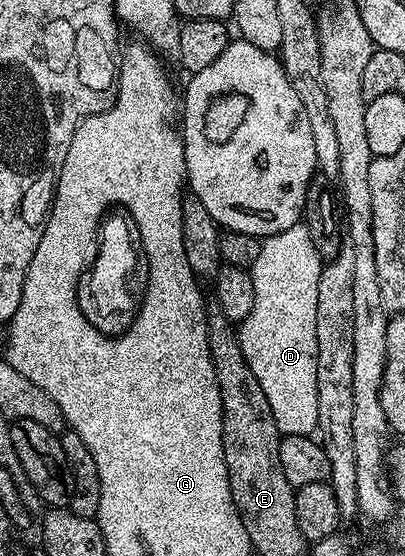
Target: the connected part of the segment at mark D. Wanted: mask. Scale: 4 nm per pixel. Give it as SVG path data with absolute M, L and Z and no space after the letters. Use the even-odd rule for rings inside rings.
M302 222L294 223L289 229L268 235L260 242L257 261L249 268L253 281L253 309L249 317L238 324L237 334L241 353L245 353L245 361L249 369L253 369L253 377L257 377L257 385L265 393L265 401L269 401L269 409L273 409L273 421L277 421L280 436L316 434L317 421L317 281L321 281L325 260L313 247L309 229Z

